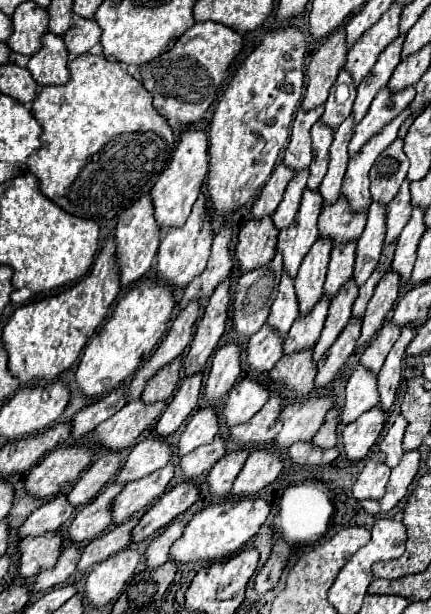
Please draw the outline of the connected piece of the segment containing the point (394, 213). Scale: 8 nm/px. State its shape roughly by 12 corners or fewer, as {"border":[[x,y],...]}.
{"border":[[401,184],[387,206],[383,248],[399,238],[409,222],[409,184]]}

